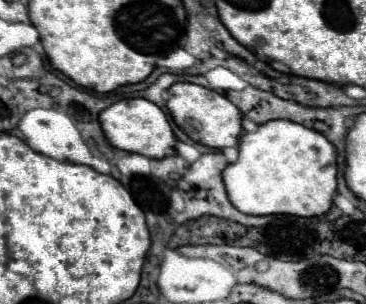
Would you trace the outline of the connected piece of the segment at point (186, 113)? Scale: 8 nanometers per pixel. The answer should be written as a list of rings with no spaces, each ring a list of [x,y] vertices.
[[[175,82],[175,84],[171,84],[171,88],[167,92],[169,92],[167,108],[169,108],[173,122],[193,142],[199,142],[199,144],[215,148],[215,150],[239,144],[239,138],[243,134],[243,126],[241,126],[243,116],[241,116],[239,108],[233,102],[229,102],[223,94],[209,90],[205,86],[199,86],[199,84],[191,84],[191,82]]]

